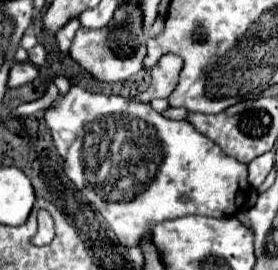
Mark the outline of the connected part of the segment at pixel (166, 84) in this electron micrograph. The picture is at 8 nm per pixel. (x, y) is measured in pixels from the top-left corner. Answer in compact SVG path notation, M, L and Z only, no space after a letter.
M173 55L161 57L161 61L151 69L153 81L151 81L149 89L139 93L139 95L135 95L133 101L151 103L153 99L167 99L175 91L175 87L179 83L181 69L183 69L181 57L173 57Z

